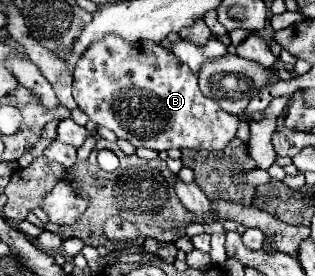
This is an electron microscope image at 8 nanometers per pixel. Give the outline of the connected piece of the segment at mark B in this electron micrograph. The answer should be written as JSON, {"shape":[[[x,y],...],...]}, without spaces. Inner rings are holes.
{"shape":[[[106,36],[100,44],[92,44],[84,54],[84,60],[76,64],[74,76],[74,100],[78,108],[98,126],[112,130],[118,138],[128,140],[132,146],[152,148],[156,152],[170,148],[192,150],[224,150],[234,138],[238,128],[238,116],[224,112],[216,100],[206,98],[198,88],[196,74],[190,72],[172,52],[158,44],[124,44],[118,36]]]}

